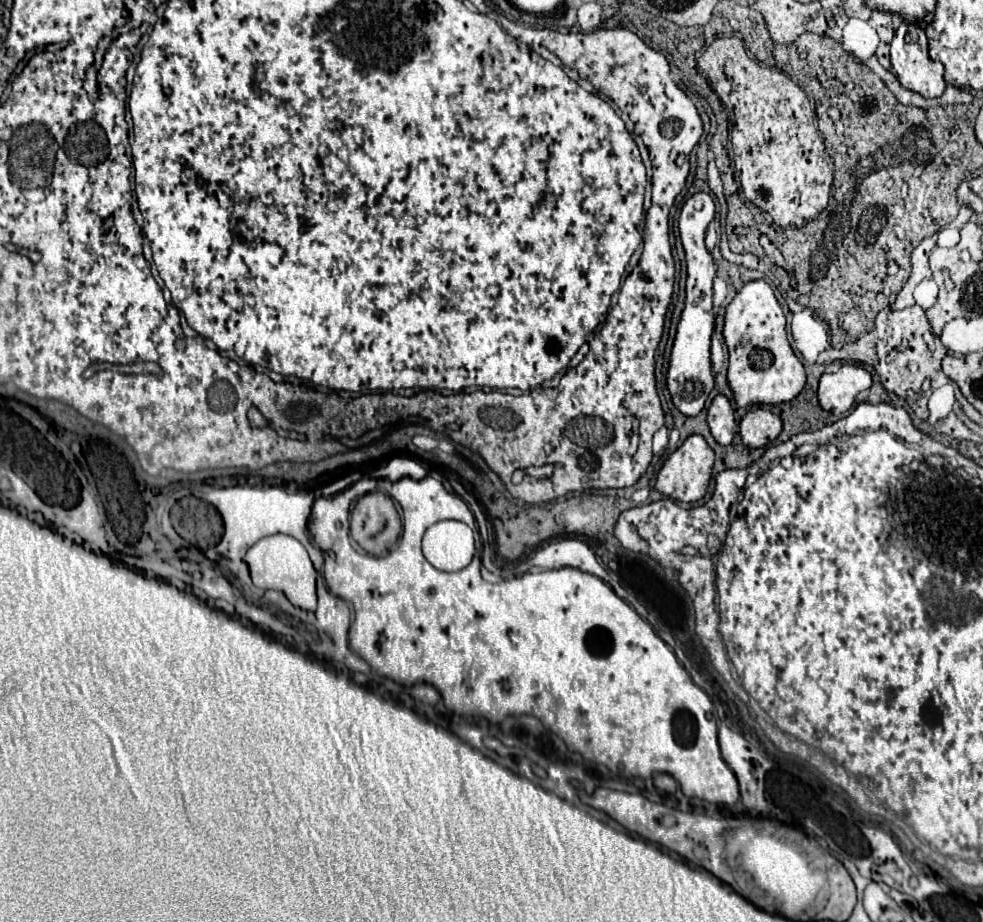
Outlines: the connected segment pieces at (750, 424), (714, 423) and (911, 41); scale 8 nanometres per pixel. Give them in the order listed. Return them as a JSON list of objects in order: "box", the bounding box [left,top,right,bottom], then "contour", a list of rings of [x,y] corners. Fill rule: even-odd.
[{"box":[739,408,781,448],"contour":[[[765,408],[749,410],[739,424],[739,434],[747,448],[765,448],[779,436],[779,432],[781,418]]]},{"box":[707,394,735,446],"contour":[[[717,394],[713,398],[713,402],[707,410],[707,424],[709,424],[709,430],[711,430],[717,444],[721,444],[721,446],[731,444],[735,418],[733,418],[733,410],[731,410],[727,396]]]},{"box":[891,24,947,98],"contour":[[[901,24],[897,28],[893,42],[891,42],[891,64],[893,64],[893,72],[899,78],[901,86],[913,92],[919,92],[923,98],[937,98],[947,88],[947,82],[943,78],[943,64],[929,58],[925,30],[919,28],[917,24]]]}]

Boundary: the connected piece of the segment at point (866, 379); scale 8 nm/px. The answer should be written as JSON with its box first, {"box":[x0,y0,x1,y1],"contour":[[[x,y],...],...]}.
{"box":[817,364,871,414],"contour":[[[843,364],[837,372],[823,374],[819,380],[817,398],[823,410],[831,414],[845,414],[853,404],[859,392],[871,388],[871,374],[853,364]]]}

